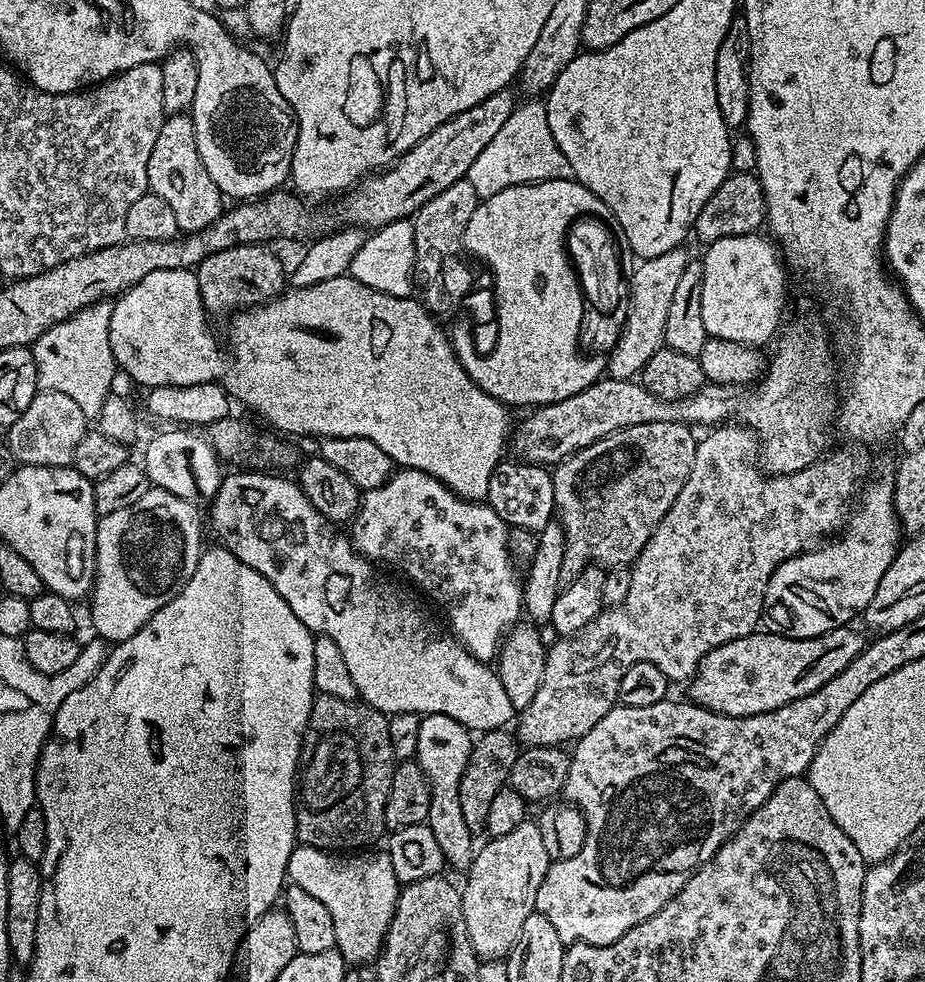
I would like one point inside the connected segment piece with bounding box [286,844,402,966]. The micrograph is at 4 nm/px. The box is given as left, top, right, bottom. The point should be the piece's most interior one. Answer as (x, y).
(360, 891)

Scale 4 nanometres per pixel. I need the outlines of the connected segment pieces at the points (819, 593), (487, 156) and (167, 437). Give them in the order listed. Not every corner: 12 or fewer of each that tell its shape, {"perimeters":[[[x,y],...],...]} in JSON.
{"perimeters":[[[892,480],[865,483],[844,537],[779,564],[775,631],[863,613],[901,547]],[[547,103],[514,109],[466,179],[481,200],[573,179]],[[181,428],[146,446],[149,483],[195,504],[223,480],[207,437]]]}

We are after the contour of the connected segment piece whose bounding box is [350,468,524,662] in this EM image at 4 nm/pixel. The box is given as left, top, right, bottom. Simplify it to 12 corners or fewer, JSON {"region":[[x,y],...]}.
{"region":[[422,470],[367,489],[361,556],[497,659],[524,590],[510,529]]}

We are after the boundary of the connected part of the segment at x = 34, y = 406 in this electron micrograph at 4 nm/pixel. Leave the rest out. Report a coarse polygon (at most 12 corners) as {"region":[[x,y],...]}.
{"region":[[37,391],[6,443],[17,465],[66,468],[89,417]]}

